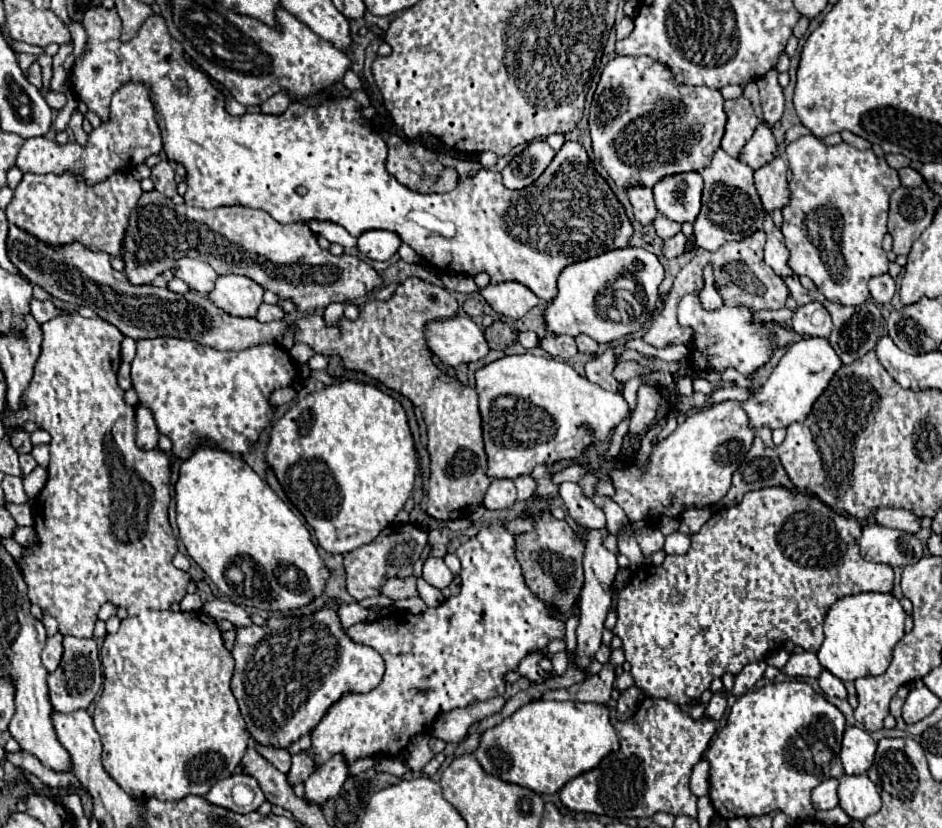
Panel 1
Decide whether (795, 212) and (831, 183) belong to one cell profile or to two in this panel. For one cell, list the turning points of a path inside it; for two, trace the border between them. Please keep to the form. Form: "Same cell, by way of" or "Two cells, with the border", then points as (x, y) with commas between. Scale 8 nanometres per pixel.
Same cell, by way of (796, 207), (814, 202)

